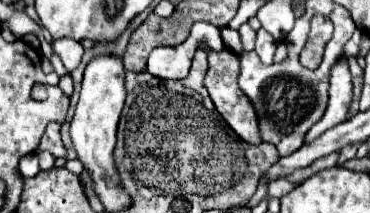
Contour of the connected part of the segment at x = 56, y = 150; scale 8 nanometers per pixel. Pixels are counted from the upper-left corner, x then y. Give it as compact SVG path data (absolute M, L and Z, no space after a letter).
M50 122L36 152L42 152L42 150L48 150L50 154L54 154L56 158L62 158L66 156L66 146L62 144L62 138L60 138L60 124L58 122Z

